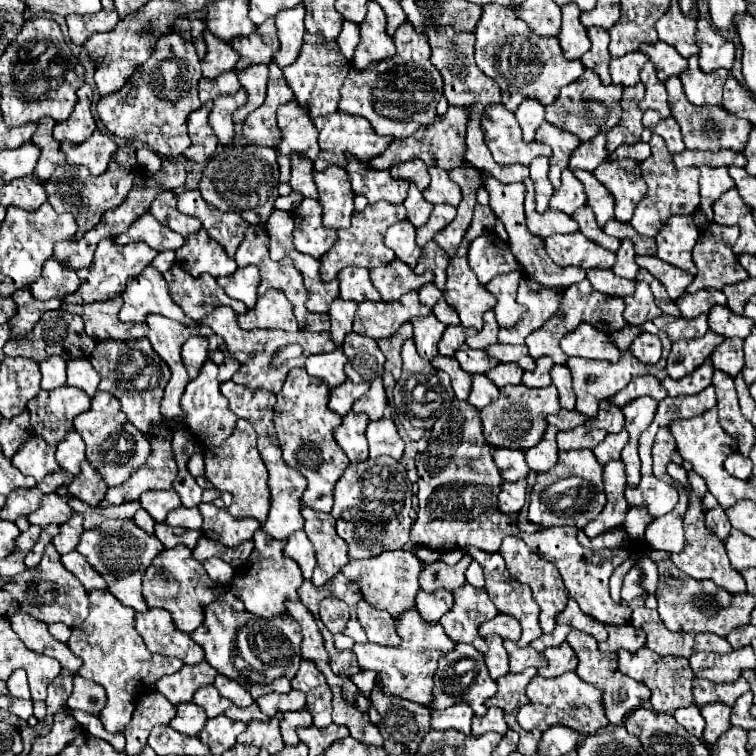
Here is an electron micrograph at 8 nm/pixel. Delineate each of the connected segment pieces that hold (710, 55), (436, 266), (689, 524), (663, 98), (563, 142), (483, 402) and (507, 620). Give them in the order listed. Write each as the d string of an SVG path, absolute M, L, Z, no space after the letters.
M697 19L695 41L699 45L699 67L709 73L715 69L731 69L735 59L735 47L731 41L725 41L705 19Z
M429 243L425 247L425 257L423 257L423 265L425 269L435 273L435 287L437 289L445 289L445 279L447 279L447 265L449 265L449 255L445 255L435 243Z
M689 489L689 509L685 513L685 551L683 555L673 555L673 563L687 573L693 579L711 579L717 587L723 587L731 593L745 593L745 581L741 577L739 571L735 571L729 563L727 551L725 551L725 543L721 539L717 539L703 521L703 511L701 511L701 499L693 495L693 491Z
M645 63L645 67L641 69L641 83L645 85L645 97L639 103L641 111L653 109L659 111L661 117L671 117L671 109L667 105L667 93L665 93L665 85L657 79L655 75L655 67L653 63Z
M547 121L537 129L535 141L537 141L537 143L545 143L545 145L549 145L549 147L553 149L549 179L551 179L553 187L557 189L557 187L561 185L561 171L567 167L569 155L573 153L573 149L575 149L581 141L579 141L575 135L569 135L569 133L553 127L553 125L547 123Z
M475 375L473 377L473 389L469 395L469 403L477 409L483 409L497 399L499 399L499 389L495 387L495 383L491 379L487 379L485 375Z
M497 615L491 621L485 621L479 627L479 635L487 637L487 635L499 635L503 639L511 639L517 641L521 635L521 625L517 623L517 619L509 617L509 615Z

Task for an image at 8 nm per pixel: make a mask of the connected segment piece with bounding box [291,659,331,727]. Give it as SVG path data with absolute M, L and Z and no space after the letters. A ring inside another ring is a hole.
M303 659L291 685L307 695L307 711L313 715L313 725L327 727L331 723L331 689L315 663Z

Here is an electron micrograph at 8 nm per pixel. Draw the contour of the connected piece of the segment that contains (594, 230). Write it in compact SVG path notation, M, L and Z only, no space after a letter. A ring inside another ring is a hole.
M585 205L585 207L577 209L577 213L573 215L573 219L577 219L579 231L581 231L585 237L589 237L591 241L595 241L597 245L601 245L601 247L605 247L605 249L609 249L609 251L617 251L617 249L619 249L619 243L621 243L621 241L619 241L617 237L609 237L609 235L603 233L603 229L597 225L597 219L595 219L591 207Z

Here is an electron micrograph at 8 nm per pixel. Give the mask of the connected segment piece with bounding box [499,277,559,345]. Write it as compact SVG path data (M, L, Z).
M523 277L519 283L517 303L525 305L527 313L513 329L501 329L499 331L499 343L511 343L511 345L523 345L525 337L539 329L559 307L559 291L555 287L545 287L537 283L531 277Z

